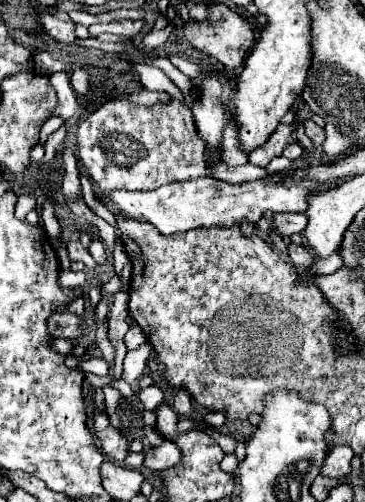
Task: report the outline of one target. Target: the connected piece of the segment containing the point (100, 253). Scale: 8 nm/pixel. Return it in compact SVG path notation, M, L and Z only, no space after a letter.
M92 239L88 251L90 251L90 255L94 257L96 263L106 263L108 255L106 255L106 247L104 247L104 243L100 239Z

